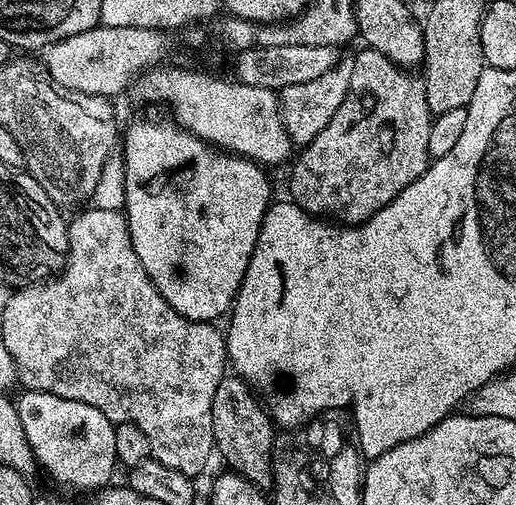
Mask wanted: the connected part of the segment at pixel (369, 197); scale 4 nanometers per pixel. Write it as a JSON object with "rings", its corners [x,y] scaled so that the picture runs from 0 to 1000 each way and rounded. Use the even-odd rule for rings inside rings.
{"rings":[[[703,95],[700,103],[690,109],[684,107],[682,164],[674,172],[674,188],[667,188],[667,204],[659,204],[659,212],[651,212],[651,228],[643,228],[643,236],[636,236],[636,251],[628,251],[628,259],[620,259],[620,267],[612,267],[612,275],[605,275],[605,283],[579,301],[585,305],[579,307],[578,321],[572,323],[570,337],[562,343],[564,384],[560,382],[560,388],[570,404],[581,408],[605,430],[630,434],[661,448],[700,446],[703,438],[711,438],[715,430],[729,426],[729,418],[736,418],[754,398],[767,394],[767,386],[775,386],[798,360],[814,354],[837,317],[829,299],[829,259],[833,257],[837,226],[829,212],[824,166],[816,158],[800,160],[793,143],[781,141],[760,127],[736,101]]]}

